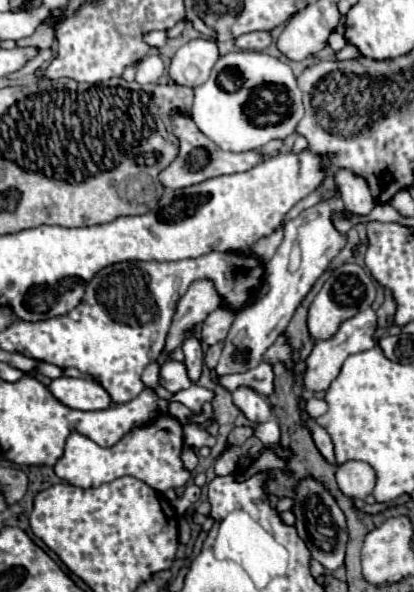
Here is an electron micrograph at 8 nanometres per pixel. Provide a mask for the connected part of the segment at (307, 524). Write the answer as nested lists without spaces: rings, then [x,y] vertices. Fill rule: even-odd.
[[[301,478],[295,484],[293,502],[295,502],[291,508],[291,512],[295,514],[293,526],[297,528],[299,538],[309,548],[311,558],[321,562],[327,570],[337,570],[339,566],[343,566],[345,546],[347,546],[347,524],[345,524],[345,516],[341,514],[341,508],[337,506],[329,490],[315,478]]]

